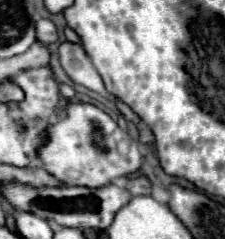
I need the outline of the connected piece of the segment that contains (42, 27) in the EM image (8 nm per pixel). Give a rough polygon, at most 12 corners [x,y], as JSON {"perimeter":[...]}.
{"perimeter":[[52,20],[36,22],[36,36],[44,44],[58,40]]}

